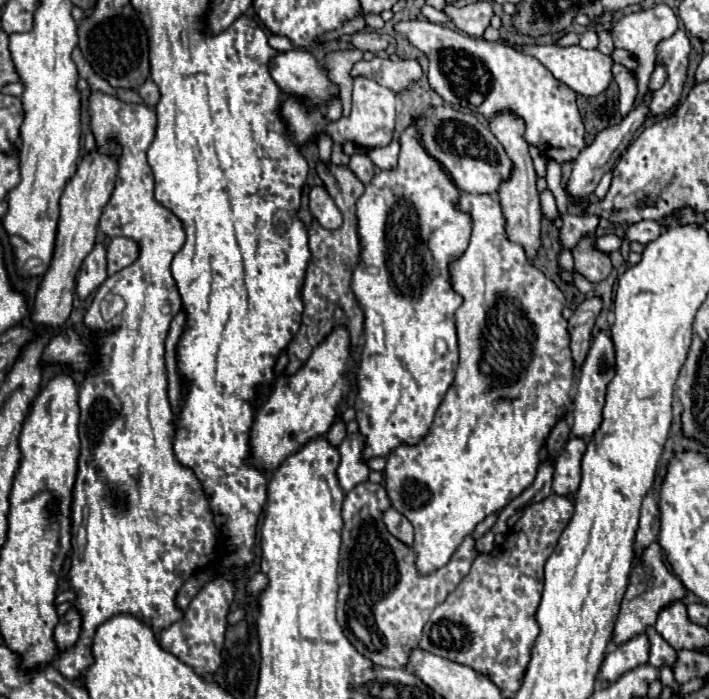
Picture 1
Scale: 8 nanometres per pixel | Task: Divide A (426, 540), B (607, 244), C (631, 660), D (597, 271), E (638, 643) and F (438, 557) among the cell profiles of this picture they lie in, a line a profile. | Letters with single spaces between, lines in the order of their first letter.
A F
B
C E
D

